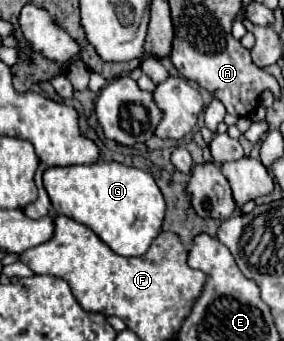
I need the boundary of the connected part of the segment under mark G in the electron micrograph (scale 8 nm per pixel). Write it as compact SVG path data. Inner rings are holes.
M115 161L49 167L43 173L43 187L59 215L67 215L73 221L89 227L117 255L145 255L161 231L165 201L155 179L147 171Z

